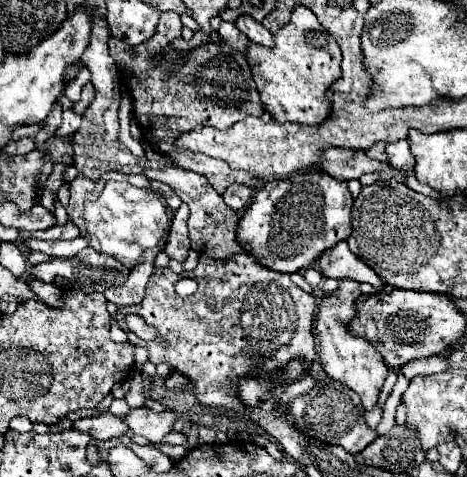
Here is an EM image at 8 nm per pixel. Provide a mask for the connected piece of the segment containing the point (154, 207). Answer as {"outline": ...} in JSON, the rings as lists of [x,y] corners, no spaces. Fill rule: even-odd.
{"outline":[[[84,176],[70,182],[70,204],[66,210],[89,246],[99,253],[118,258],[126,268],[154,262],[156,254],[166,244],[168,216],[164,200],[154,190],[134,188],[128,182],[106,182],[100,194],[88,194],[88,184],[92,190],[94,182],[88,182]]]}

